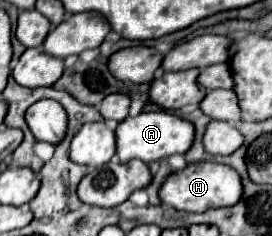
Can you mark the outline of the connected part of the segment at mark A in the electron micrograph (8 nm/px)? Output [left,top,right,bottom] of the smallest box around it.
[116,111,194,163]

